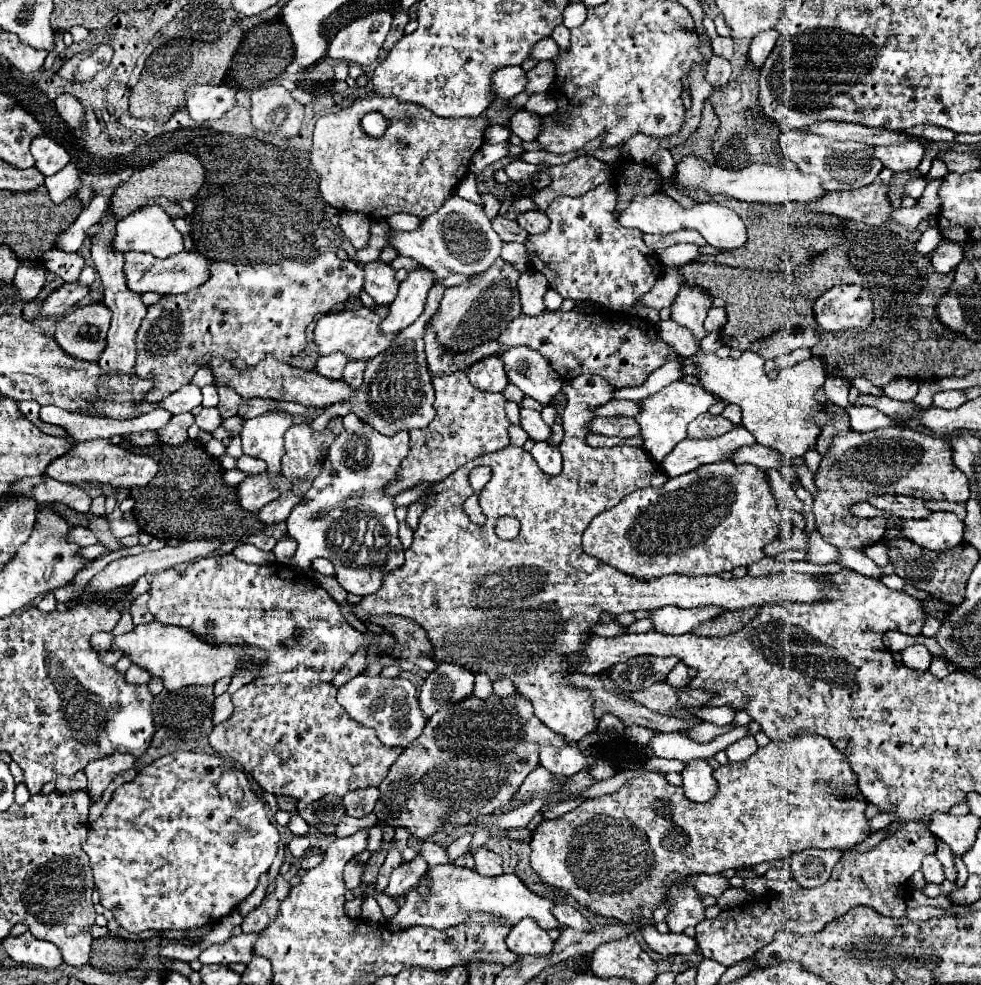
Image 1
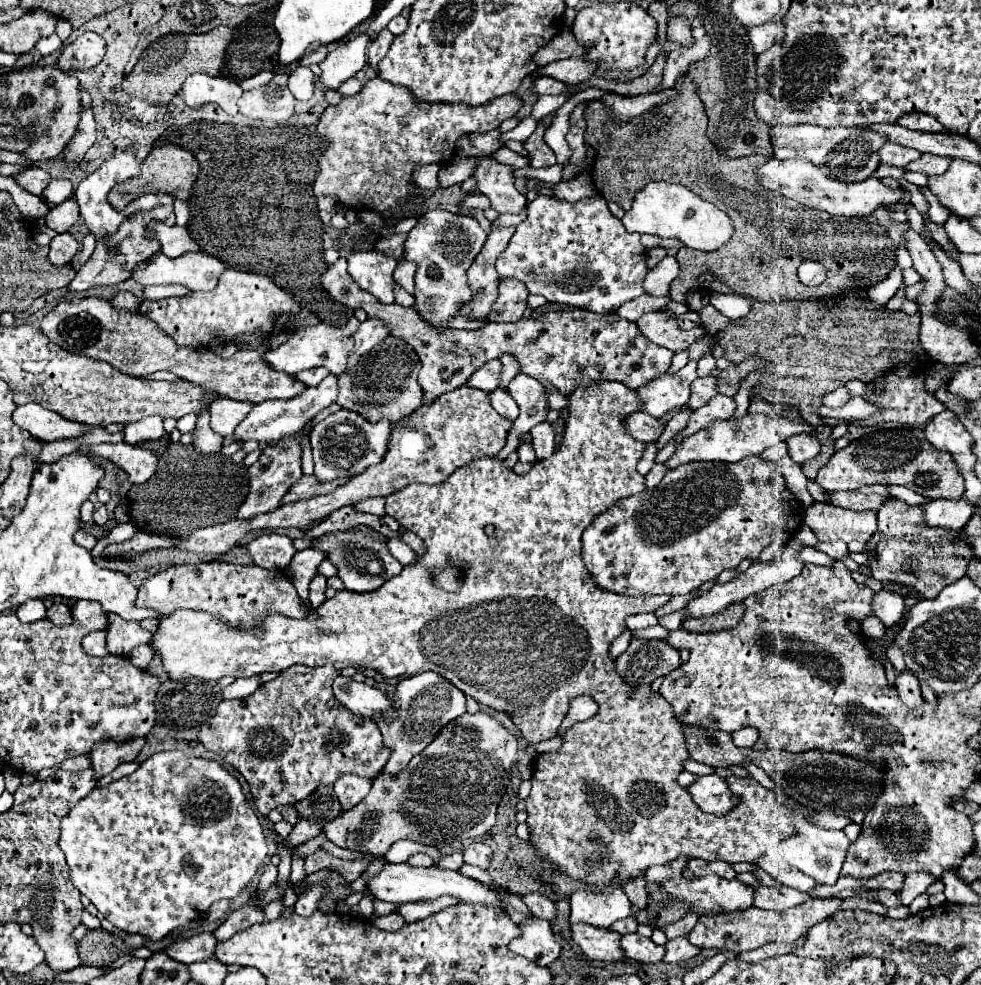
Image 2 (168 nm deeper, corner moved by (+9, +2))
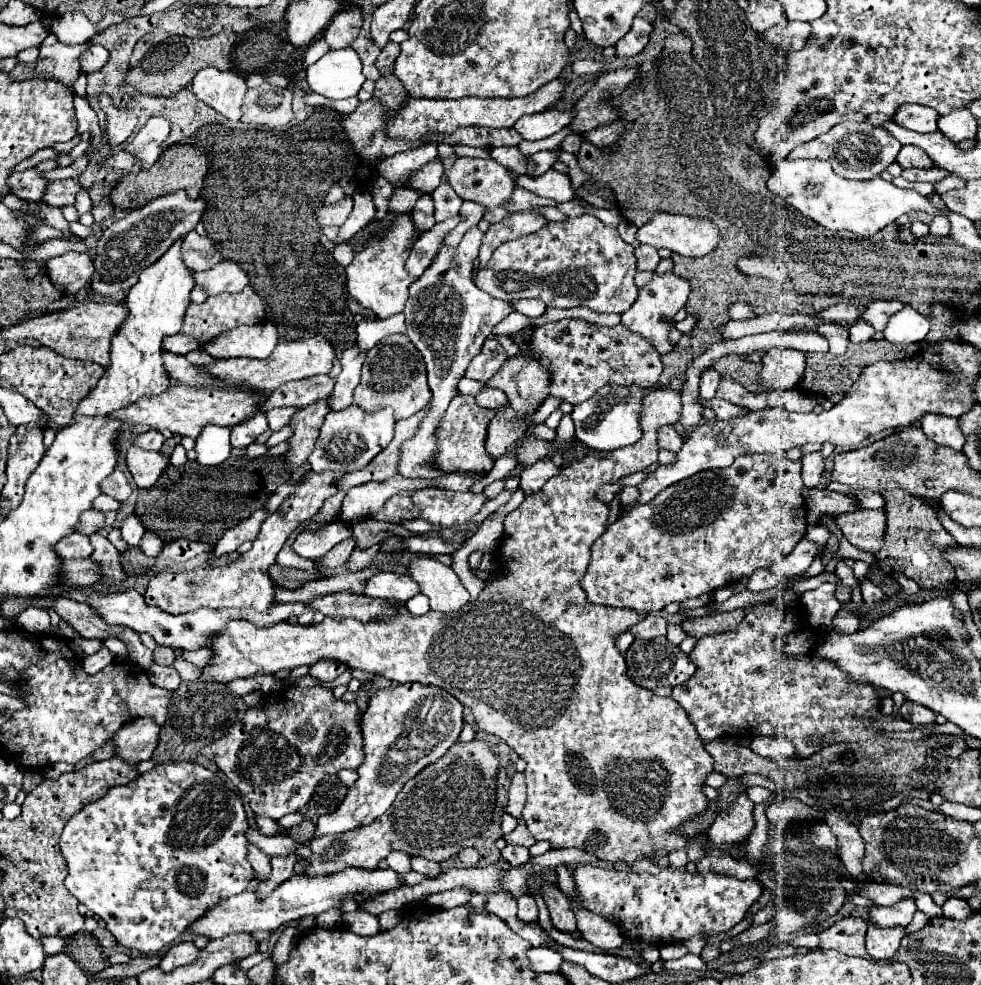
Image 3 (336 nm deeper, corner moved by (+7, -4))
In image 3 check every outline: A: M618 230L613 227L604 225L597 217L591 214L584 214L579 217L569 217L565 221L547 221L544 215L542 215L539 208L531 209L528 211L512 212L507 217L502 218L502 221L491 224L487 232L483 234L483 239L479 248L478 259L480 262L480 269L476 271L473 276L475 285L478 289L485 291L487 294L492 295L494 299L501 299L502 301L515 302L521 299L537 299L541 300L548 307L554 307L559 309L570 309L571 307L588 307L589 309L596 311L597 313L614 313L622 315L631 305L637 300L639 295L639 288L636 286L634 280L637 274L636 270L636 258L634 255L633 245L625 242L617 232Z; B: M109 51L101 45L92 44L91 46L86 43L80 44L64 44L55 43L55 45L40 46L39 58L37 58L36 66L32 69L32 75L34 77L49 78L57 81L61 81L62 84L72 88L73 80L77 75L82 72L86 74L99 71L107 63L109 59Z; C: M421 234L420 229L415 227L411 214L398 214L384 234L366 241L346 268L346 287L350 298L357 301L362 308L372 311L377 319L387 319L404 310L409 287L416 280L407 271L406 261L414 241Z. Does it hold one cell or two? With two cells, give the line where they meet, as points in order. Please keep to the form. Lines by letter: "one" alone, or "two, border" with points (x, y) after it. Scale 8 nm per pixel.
A: two, border (548, 221), (533, 232), (505, 240), (480, 268)
B: two, border (90, 46), (78, 57), (80, 71)
C: one

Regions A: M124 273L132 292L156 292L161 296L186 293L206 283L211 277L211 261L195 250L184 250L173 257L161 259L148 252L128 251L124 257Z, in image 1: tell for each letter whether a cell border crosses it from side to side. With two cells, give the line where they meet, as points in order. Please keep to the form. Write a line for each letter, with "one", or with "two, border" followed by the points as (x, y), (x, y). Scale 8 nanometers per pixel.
A: one

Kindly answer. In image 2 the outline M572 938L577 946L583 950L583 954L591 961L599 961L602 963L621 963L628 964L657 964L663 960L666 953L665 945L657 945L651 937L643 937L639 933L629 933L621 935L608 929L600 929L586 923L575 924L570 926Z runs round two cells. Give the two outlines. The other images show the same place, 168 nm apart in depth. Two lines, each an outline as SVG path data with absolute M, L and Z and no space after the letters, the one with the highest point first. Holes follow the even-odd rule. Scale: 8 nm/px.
M586 923L575 924L570 928L572 938L583 950L587 959L602 963L621 963L626 966L633 963L620 947L621 938L624 936L621 933L600 929Z
M629 933L621 938L620 947L627 957L637 964L657 964L666 953L665 945L657 945L651 937Z

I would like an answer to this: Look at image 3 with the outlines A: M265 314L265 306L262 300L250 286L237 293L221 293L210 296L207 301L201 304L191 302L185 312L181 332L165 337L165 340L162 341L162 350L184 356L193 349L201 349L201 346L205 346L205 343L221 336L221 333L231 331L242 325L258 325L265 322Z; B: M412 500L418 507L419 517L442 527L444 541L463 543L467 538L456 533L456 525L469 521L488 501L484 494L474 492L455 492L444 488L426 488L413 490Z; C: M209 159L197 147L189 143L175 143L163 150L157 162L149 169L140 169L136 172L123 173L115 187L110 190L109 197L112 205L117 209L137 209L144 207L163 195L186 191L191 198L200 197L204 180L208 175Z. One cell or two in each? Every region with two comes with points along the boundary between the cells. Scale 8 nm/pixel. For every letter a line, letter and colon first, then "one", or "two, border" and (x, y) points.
A: one
B: one
C: one

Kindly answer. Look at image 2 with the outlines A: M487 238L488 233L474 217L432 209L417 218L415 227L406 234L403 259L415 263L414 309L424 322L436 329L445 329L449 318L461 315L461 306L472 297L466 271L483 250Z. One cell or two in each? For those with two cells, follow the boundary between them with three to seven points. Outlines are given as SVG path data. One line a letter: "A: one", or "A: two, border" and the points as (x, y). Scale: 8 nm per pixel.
A: one

